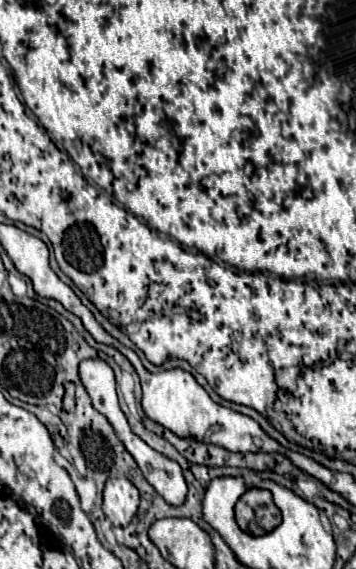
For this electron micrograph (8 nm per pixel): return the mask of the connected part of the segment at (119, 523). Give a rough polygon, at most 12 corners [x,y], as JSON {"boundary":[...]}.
{"boundary":[[128,479],[106,481],[102,511],[114,527],[126,527],[140,503]]}

